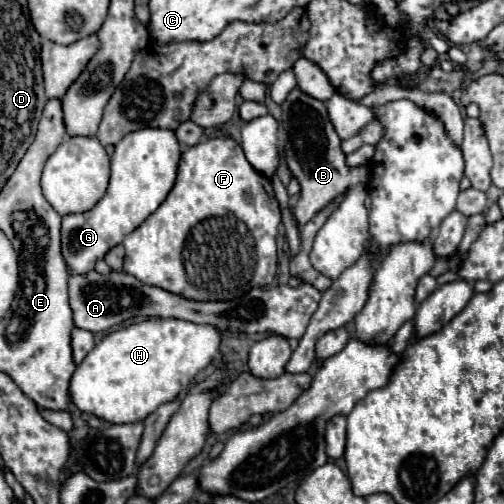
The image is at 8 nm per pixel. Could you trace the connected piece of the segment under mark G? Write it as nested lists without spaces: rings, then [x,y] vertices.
[[[143,128],[127,134],[111,156],[111,180],[105,196],[83,214],[67,214],[61,224],[61,254],[71,274],[87,274],[95,270],[95,262],[123,242],[159,204],[167,198],[175,184],[181,146],[171,130]]]

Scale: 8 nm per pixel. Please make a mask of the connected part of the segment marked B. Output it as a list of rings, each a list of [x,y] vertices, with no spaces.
[[[299,88],[291,90],[287,100],[281,106],[283,110],[283,134],[285,134],[285,162],[293,178],[299,180],[301,198],[293,210],[299,224],[307,224],[319,210],[331,204],[347,188],[357,184],[367,184],[367,168],[351,168],[345,162],[341,150],[341,138],[333,130],[333,124],[327,116],[327,106],[321,100],[315,100],[303,94]]]

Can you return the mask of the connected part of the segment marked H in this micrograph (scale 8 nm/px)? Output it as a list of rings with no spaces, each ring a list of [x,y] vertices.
[[[151,318],[119,330],[109,332],[77,366],[69,394],[81,412],[89,412],[111,424],[133,424],[155,412],[161,404],[171,402],[183,388],[187,388],[217,356],[219,332],[209,324],[195,324],[177,318]]]

